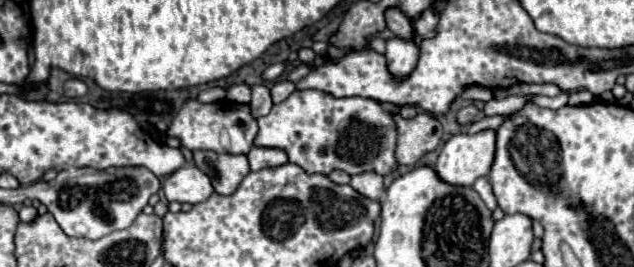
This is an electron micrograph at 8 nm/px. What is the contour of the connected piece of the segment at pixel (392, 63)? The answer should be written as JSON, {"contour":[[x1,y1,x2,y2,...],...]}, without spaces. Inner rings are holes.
{"contour":[[392,37,386,41,386,59,388,69,394,77,406,77,412,73,418,61,418,45,414,43,414,39]]}

